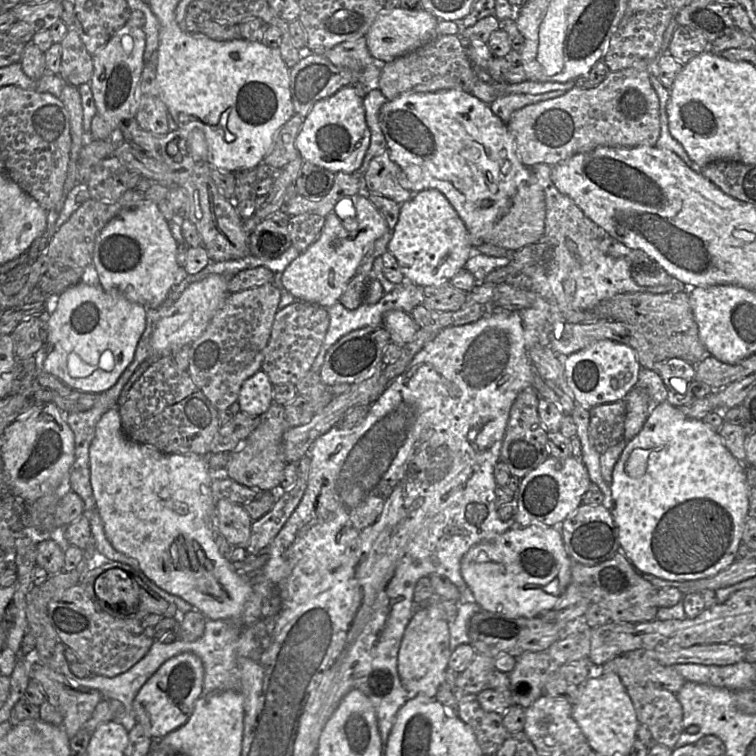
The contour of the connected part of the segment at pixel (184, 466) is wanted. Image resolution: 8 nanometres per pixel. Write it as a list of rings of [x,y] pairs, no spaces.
[[[114,407],[102,415],[96,426],[89,458],[93,495],[111,545],[136,559],[143,573],[157,586],[182,598],[207,619],[228,620],[238,617],[252,594],[252,586],[218,550],[215,540],[217,510],[204,455],[163,453],[152,445],[131,440],[123,431],[119,407]]]

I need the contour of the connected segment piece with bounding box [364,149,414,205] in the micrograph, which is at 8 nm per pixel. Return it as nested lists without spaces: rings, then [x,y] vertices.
[[[387,149],[370,161],[364,179],[368,189],[401,205],[414,195],[412,191],[401,185],[401,174],[400,166],[391,160]]]

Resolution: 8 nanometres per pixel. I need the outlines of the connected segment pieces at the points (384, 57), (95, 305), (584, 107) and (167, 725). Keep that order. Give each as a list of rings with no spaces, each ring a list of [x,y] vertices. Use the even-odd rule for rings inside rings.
[[[396,6],[382,11],[365,35],[371,56],[380,64],[414,51],[437,36],[438,19],[428,11],[420,9],[404,9]]]
[[[79,281],[64,290],[47,323],[48,337],[44,343],[43,370],[59,378],[72,390],[102,393],[116,384],[134,359],[137,344],[146,328],[146,308],[129,301],[118,289],[104,290],[100,285]]]
[[[649,66],[610,71],[606,78],[594,88],[573,87],[561,96],[516,110],[506,124],[514,139],[520,161],[529,168],[538,163],[555,166],[575,154],[590,152],[599,146],[655,147],[661,129],[660,106],[650,76]]]
[[[184,652],[170,658],[158,668],[138,692],[133,702],[137,723],[142,725],[146,734],[153,740],[159,740],[180,728],[191,716],[197,699],[203,695],[203,680],[204,667],[197,655],[191,652]]]

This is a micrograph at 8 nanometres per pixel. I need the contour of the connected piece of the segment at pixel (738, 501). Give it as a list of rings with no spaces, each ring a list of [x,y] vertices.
[[[667,401],[655,406],[649,413],[641,431],[626,444],[613,469],[610,490],[611,513],[618,529],[620,551],[641,574],[648,574],[667,581],[693,581],[712,577],[726,570],[735,562],[738,547],[742,543],[744,524],[748,517],[749,485],[746,479],[745,466],[732,456],[718,433],[702,420],[687,418],[678,408],[670,405]]]

